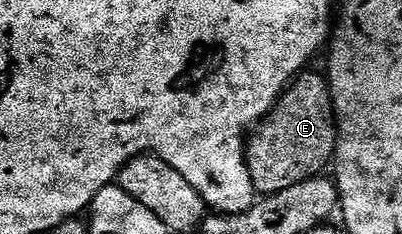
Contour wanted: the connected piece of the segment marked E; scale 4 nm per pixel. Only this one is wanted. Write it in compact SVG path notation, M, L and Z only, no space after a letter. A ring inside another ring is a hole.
M303 72L286 87L268 120L263 121L246 138L246 174L252 176L252 184L259 195L279 194L284 188L292 188L309 178L317 178L322 170L334 161L334 149L338 146L338 127L334 116L334 101L330 95L330 84L325 73Z

